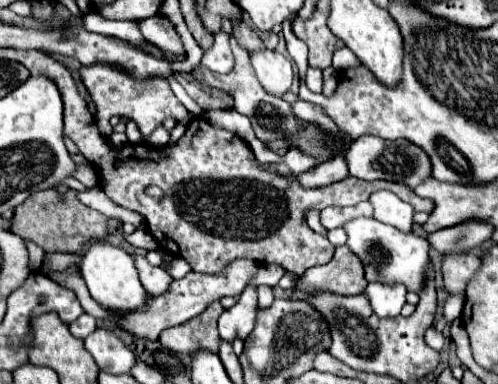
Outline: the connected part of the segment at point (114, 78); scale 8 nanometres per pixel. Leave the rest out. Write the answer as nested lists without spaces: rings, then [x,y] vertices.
[[[93,63],[89,67],[81,67],[79,71],[81,71],[85,87],[89,89],[97,105],[97,125],[103,135],[111,135],[109,119],[113,115],[135,121],[143,139],[147,139],[151,131],[159,123],[163,123],[167,117],[175,117],[177,123],[183,123],[183,125],[189,123],[189,111],[179,103],[167,79],[163,77],[135,77],[135,75],[129,75],[123,67],[111,65],[111,63]]]

